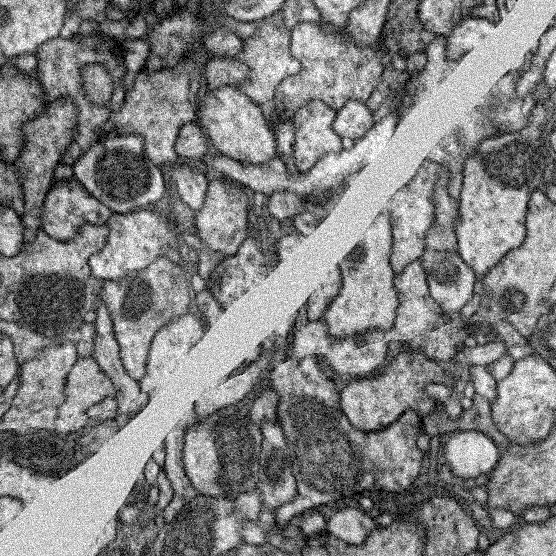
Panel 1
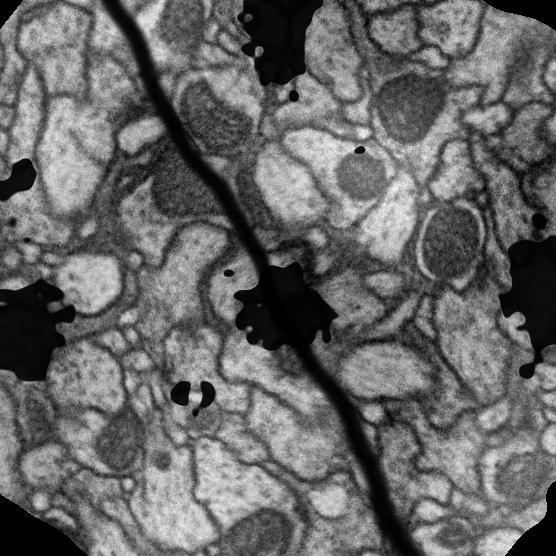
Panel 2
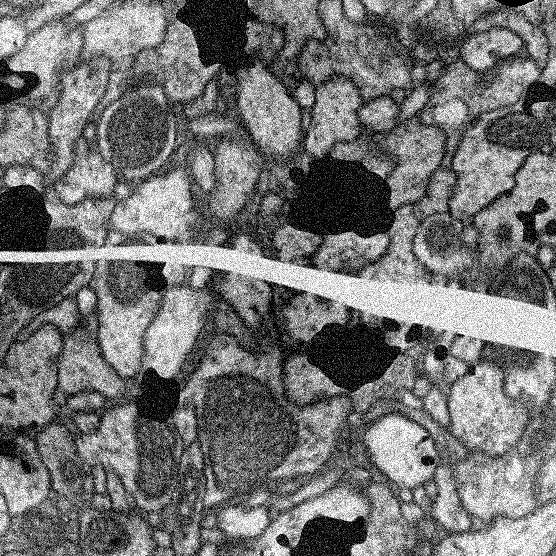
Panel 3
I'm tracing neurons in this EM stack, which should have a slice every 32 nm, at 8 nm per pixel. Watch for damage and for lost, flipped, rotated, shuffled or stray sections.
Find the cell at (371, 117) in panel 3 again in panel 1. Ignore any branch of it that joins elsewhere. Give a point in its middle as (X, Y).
(354, 120)

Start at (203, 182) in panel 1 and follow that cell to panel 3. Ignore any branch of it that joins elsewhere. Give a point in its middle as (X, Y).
(204, 166)

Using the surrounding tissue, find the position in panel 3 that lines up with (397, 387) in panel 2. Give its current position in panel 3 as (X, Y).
(273, 86)

